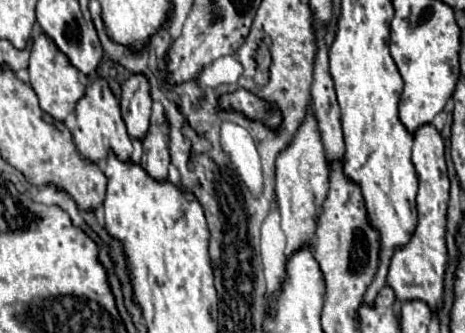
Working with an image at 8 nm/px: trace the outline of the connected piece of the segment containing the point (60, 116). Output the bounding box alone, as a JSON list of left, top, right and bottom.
[29,33,83,121]

